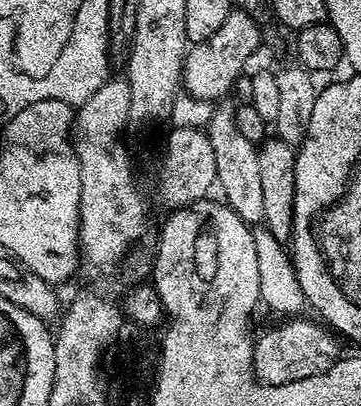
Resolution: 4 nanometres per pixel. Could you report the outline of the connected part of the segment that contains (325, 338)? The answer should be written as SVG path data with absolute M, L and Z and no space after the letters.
M297 316L292 320L282 321L285 322L282 326L267 331L262 338L260 335L254 341L253 371L260 382L266 386L291 384L295 380L307 380L311 376L319 376L319 372L327 372L327 368L337 363L338 339L320 321L308 322L307 319L305 316Z

